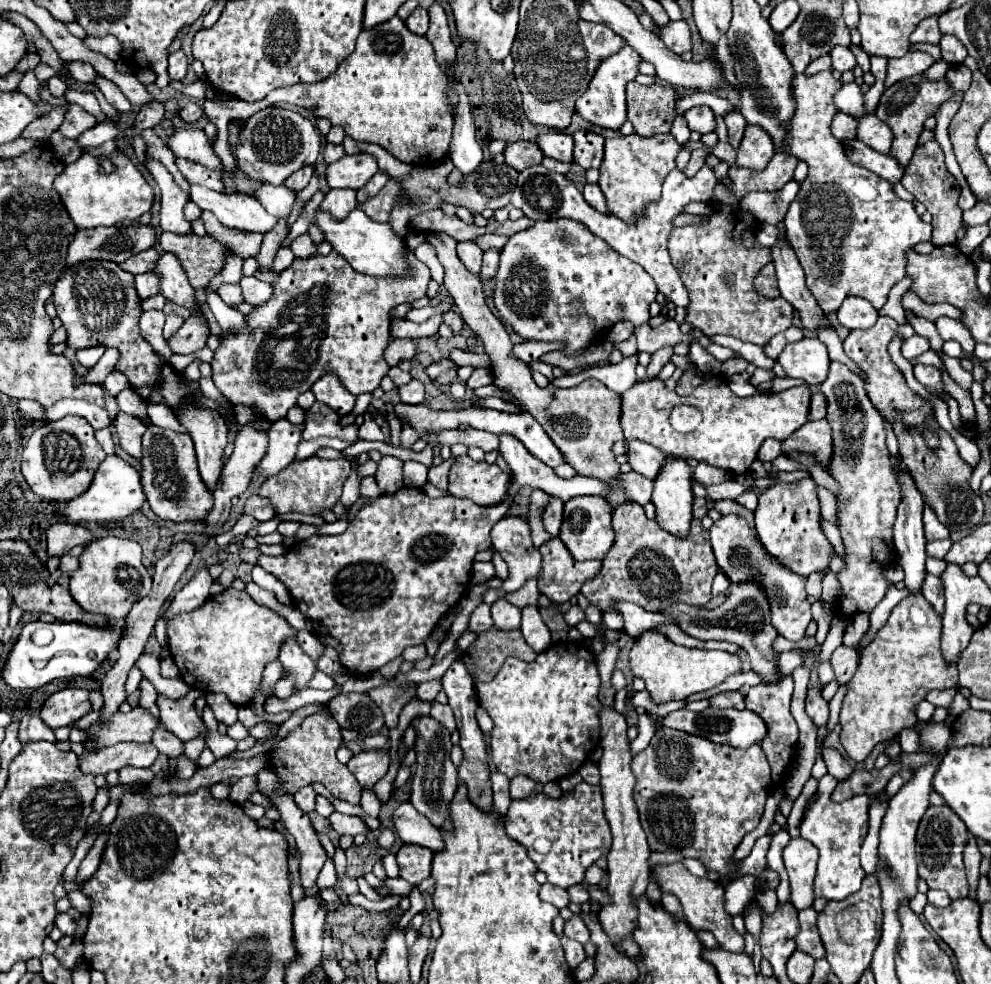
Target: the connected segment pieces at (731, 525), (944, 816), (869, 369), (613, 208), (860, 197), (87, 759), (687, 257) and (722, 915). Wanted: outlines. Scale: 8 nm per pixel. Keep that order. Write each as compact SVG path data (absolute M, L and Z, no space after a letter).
M722 515L718 521L714 521L714 525L710 529L710 541L712 541L714 555L716 555L716 563L730 577L730 581L740 583L744 579L756 579L758 583L762 583L762 587L766 589L768 599L770 599L774 629L790 641L800 641L812 619L810 603L808 603L806 591L804 591L806 579L788 571L786 567L770 561L766 557L766 551L760 547L758 539L746 525L746 521L740 519L738 515Z
M948 805L928 807L928 811L920 821L916 837L918 873L922 875L922 879L926 879L930 889L942 889L950 895L950 899L960 899L968 895L968 879L962 863L962 851L966 839L968 839L968 829Z
M878 317L876 325L872 325L870 329L866 331L850 331L848 339L844 341L844 351L846 355L860 365L860 369L866 371L868 375L868 383L866 383L866 391L868 391L868 397L870 401L874 403L874 407L888 419L902 419L906 423L906 427L920 427L924 417L928 413L932 413L932 405L928 401L924 401L922 397L918 397L912 389L908 389L906 381L904 381L904 375L900 373L900 369L892 363L886 347L890 343L890 339L900 333L904 339L906 337L912 337L916 331L910 323L904 323L904 325L898 325L894 319L890 317Z
M632 133L626 137L606 139L598 185L606 197L608 215L616 215L624 223L636 225L640 221L640 215L644 215L646 203L660 199L662 181L676 167L676 157L680 149L682 145L678 145L678 141L670 133L654 137Z
M822 71L816 77L806 77L802 73L796 75L796 113L788 127L788 139L784 139L790 155L796 155L808 163L808 177L786 211L786 237L806 273L808 291L826 315L834 313L850 295L864 297L876 309L880 309L886 303L890 289L904 277L904 251L920 241L930 241L932 233L932 227L920 219L920 215L914 211L914 205L910 201L902 201L888 181L846 159L844 145L840 145L838 139L830 133L830 123L836 113L832 93L838 91L840 85L842 83L832 75L832 71Z
M78 743L76 753L82 759L82 767L88 773L100 775L118 771L122 767L150 767L158 759L158 751L152 743L116 743L112 747L102 747L100 751L88 755L84 753L82 745Z
M717 202L706 225L674 229L668 241L668 251L690 295L686 323L698 327L708 337L732 335L740 341L764 347L774 335L786 331L792 325L792 311L786 299L760 297L752 287L754 275L770 261L768 247L756 243L754 249L746 249L740 241L742 231L756 225L758 221L740 207L726 207Z
M682 863L674 865L656 865L652 869L654 877L658 879L662 891L674 893L684 909L684 919L690 923L694 931L710 931L724 951L744 953L744 937L734 929L732 917L724 909L724 887L708 877L694 877Z

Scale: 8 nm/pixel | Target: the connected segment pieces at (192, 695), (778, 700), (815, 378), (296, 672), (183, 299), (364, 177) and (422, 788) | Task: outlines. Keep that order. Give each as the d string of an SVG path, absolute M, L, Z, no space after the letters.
M192 689L180 701L168 699L164 695L158 695L158 701L156 701L158 709L160 709L162 725L182 741L190 741L190 739L196 739L196 737L206 739L206 735L208 735L208 729L206 729L202 717L192 707L196 697L200 697L200 693L196 689Z
M784 675L774 683L760 683L756 687L750 687L748 695L746 695L746 707L754 713L758 713L766 725L768 725L768 739L764 739L762 749L770 761L772 767L772 777L778 783L782 773L786 771L786 767L790 767L794 753L796 753L796 743L798 743L798 725L794 721L794 717L790 715L790 697L794 691L794 679L792 675Z
M804 337L796 343L788 343L778 357L784 373L806 381L808 385L820 385L828 373L828 351L816 337Z
M292 639L284 643L280 649L280 663L288 675L282 675L274 685L274 695L278 699L288 699L296 689L306 689L312 675L318 671L314 661L300 649L300 645Z
M160 251L152 273L160 279L160 293L168 301L194 309L194 311L200 311L194 305L194 287L190 285L188 275L186 275L178 255L174 255L170 251Z
M368 153L344 155L340 161L328 165L326 179L332 189L334 187L360 189L370 181L370 177L376 171L378 171L378 163L374 155L368 155Z
M430 715L414 717L410 725L416 731L416 743L414 743L416 767L414 767L414 777L412 777L410 803L414 805L414 809L418 813L428 817L430 823L444 827L444 823L448 823L446 805L448 805L448 799L452 799L452 795L456 791L456 783L458 783L456 765L450 761L450 749L452 749L450 731Z

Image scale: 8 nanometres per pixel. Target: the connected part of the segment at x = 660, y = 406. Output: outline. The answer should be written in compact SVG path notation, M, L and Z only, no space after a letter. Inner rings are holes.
M712 375L702 387L696 387L686 397L666 389L660 379L636 381L622 393L620 425L626 439L644 439L664 453L678 457L692 457L712 467L726 469L730 473L746 473L758 455L758 449L766 437L778 441L800 429L810 415L810 387L800 385L782 393L756 393L752 397L738 397L730 391L728 383L720 375ZM678 405L690 405L702 411L702 423L692 433L678 433L670 425L670 413Z

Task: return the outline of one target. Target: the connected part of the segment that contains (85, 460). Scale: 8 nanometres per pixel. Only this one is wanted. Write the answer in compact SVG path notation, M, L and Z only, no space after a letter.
M66 415L58 421L38 427L22 453L22 475L30 489L46 501L66 503L80 497L92 483L98 465L106 459L106 453L94 437L92 425L78 415Z

